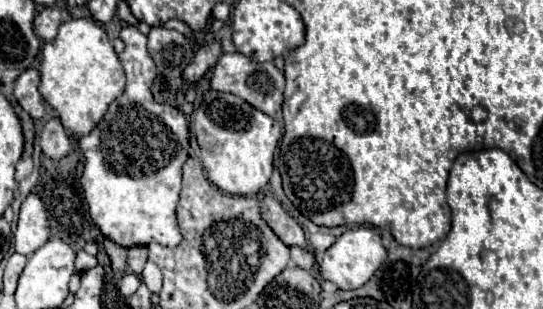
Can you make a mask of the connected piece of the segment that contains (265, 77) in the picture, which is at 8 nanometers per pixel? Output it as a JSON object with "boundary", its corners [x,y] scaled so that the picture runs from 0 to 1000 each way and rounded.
{"boundary":[[[413,172],[405,197],[390,217],[387,282],[409,301],[431,301],[449,327],[457,327],[460,340],[468,340],[471,353],[486,359],[490,372],[508,379],[523,320],[523,236],[512,230],[501,197],[471,204],[446,172]]]}

